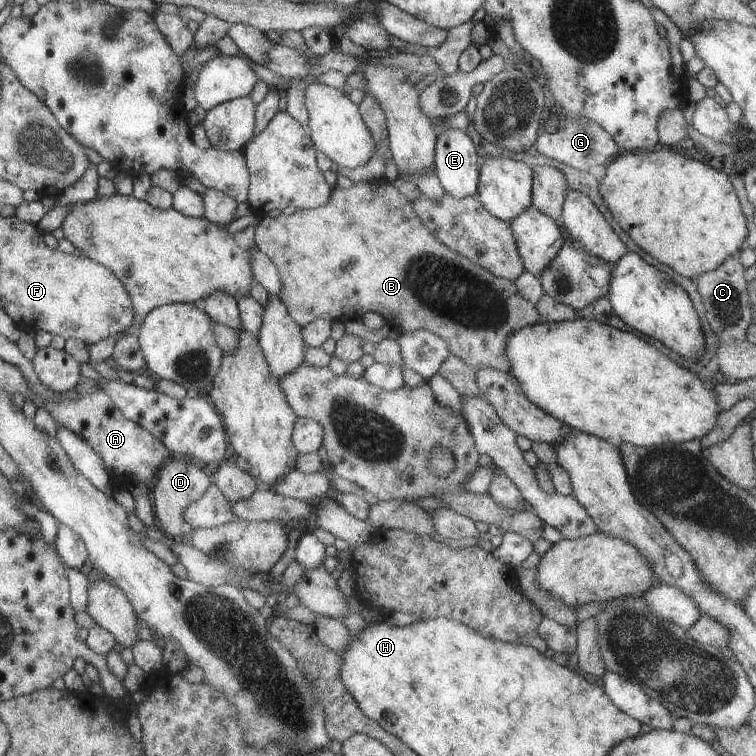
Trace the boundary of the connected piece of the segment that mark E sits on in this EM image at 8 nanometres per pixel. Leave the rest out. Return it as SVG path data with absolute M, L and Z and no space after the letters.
M443 129L436 136L433 154L433 172L439 179L444 192L453 198L475 196L479 178L479 161L476 146L466 131L459 129Z

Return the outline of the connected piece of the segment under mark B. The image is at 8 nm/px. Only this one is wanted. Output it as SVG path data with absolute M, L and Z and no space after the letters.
M382 179L379 181L356 182L353 188L339 188L334 186L331 200L325 206L320 206L316 209L298 209L295 214L281 215L273 218L268 214L260 216L260 222L256 225L256 246L261 249L279 268L281 273L281 288L280 297L288 305L289 312L293 318L302 326L307 326L315 322L317 318L325 318L333 322L345 322L348 320L358 320L368 312L380 314L385 320L386 325L396 330L398 334L413 332L416 330L429 330L441 340L445 340L449 352L460 358L469 368L473 370L481 370L481 368L493 368L497 372L509 371L509 360L505 358L505 338L523 328L523 326L531 326L540 322L539 314L535 310L535 306L525 300L523 296L518 294L517 287L514 281L496 277L488 270L473 264L467 258L459 256L457 252L449 250L443 246L439 240L433 238L433 234L425 228L425 225L417 218L416 211L412 207L412 203L402 194L397 188L393 187L388 180Z

